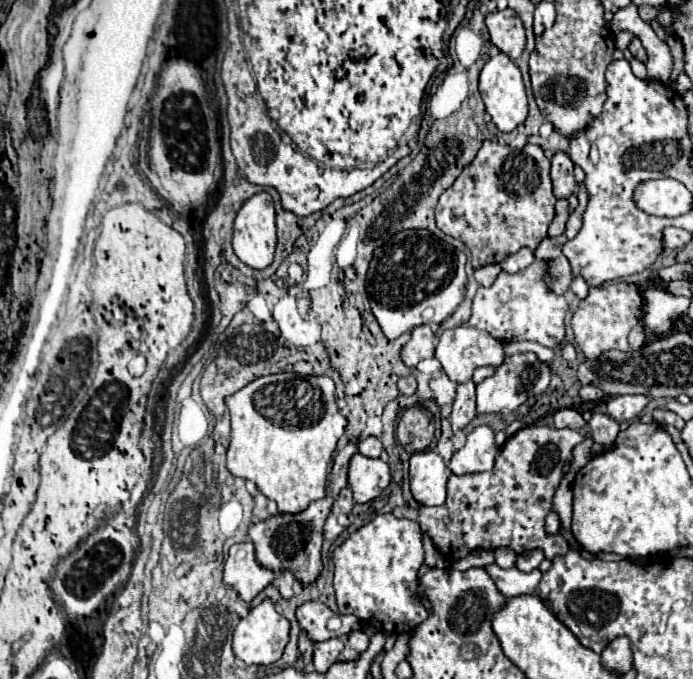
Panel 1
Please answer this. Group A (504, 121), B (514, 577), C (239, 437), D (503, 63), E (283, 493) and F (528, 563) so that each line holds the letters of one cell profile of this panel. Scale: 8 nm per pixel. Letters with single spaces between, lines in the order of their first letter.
A D
B
C E
F

